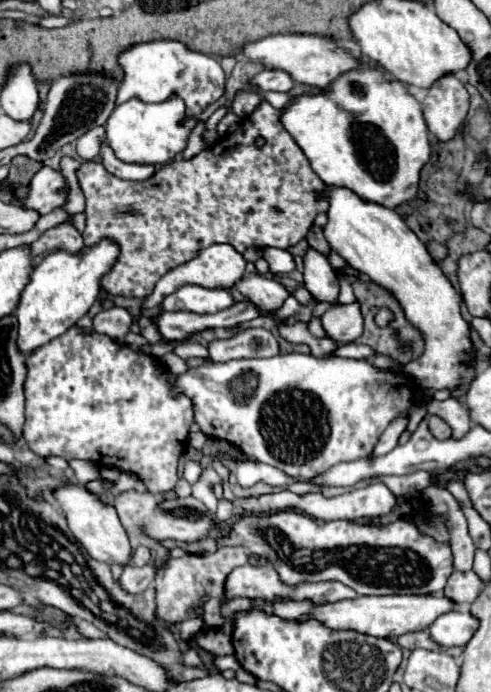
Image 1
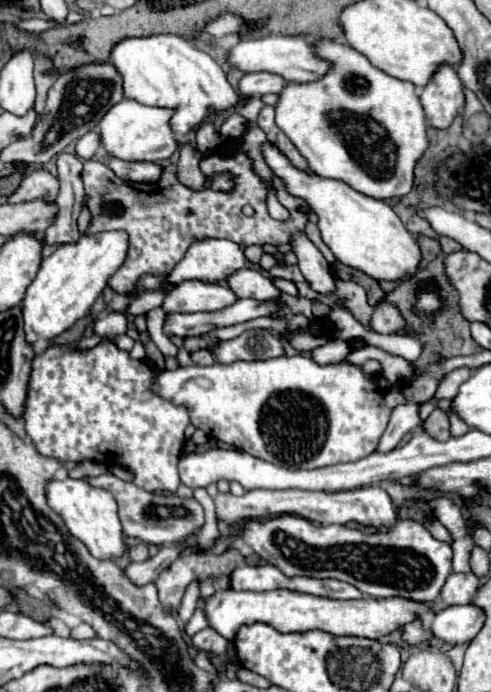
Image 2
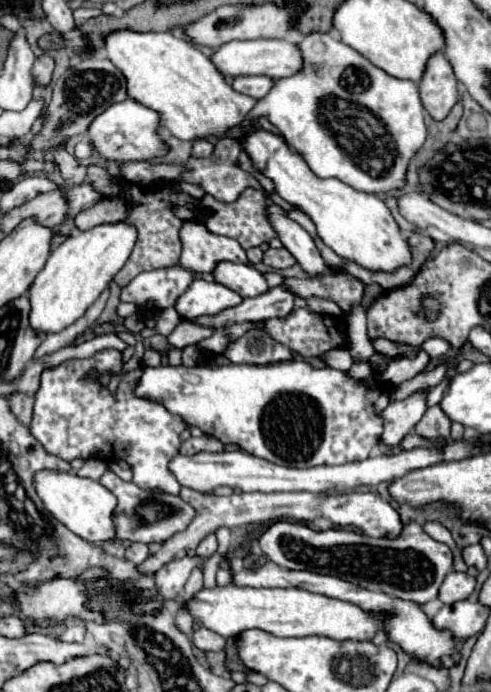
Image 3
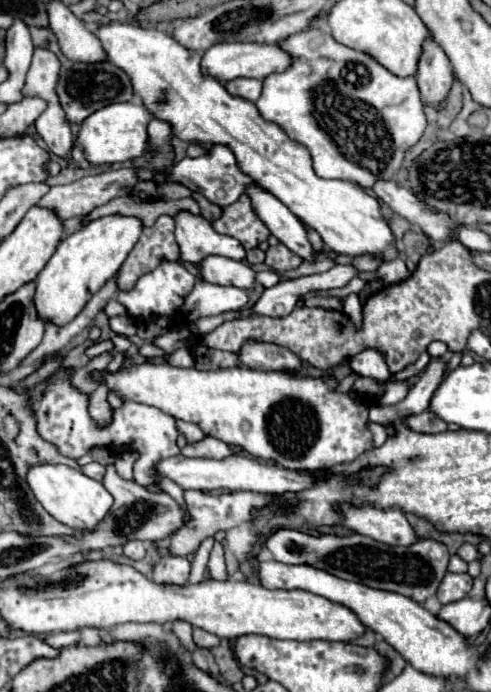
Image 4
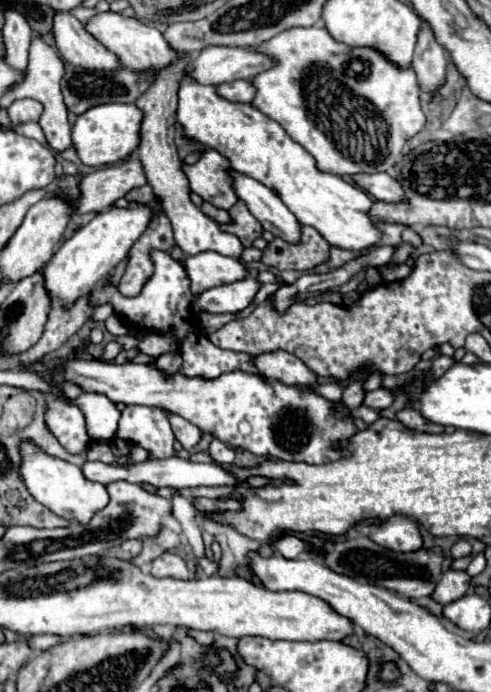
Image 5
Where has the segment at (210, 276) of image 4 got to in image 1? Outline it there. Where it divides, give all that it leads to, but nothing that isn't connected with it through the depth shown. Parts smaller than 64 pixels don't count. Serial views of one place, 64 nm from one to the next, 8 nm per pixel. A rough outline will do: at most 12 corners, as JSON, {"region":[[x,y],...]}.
{"region":[[244,274],[234,288],[264,312],[290,292],[262,274]]}

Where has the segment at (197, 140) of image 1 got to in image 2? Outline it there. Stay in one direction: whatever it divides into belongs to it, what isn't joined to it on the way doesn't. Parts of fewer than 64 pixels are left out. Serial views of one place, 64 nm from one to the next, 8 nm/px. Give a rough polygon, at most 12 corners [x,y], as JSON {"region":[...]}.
{"region":[[184,144],[178,180],[192,190],[204,190],[200,154]]}

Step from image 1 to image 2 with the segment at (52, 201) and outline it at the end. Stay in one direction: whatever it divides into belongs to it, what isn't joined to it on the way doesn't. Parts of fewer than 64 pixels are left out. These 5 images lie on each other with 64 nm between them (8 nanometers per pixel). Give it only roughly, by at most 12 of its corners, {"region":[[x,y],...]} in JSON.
{"region":[[36,168],[8,196],[8,204],[56,200],[58,178]]}

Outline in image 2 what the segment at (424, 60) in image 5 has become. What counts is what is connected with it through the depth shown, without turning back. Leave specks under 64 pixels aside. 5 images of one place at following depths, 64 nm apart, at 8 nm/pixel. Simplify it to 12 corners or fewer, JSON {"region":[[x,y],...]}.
{"region":[[452,64],[420,94],[428,124],[448,128],[464,106]]}

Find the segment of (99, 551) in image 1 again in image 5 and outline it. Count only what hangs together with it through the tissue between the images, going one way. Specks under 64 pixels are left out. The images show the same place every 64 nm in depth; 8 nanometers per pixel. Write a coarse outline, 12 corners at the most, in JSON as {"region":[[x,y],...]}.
{"region":[[20,442],[20,480],[54,514],[84,524],[108,504],[78,466]]}

